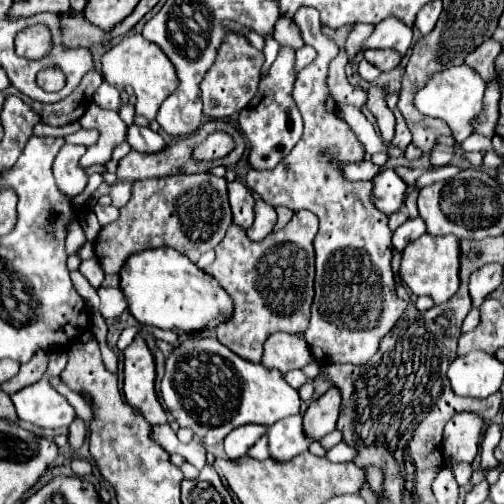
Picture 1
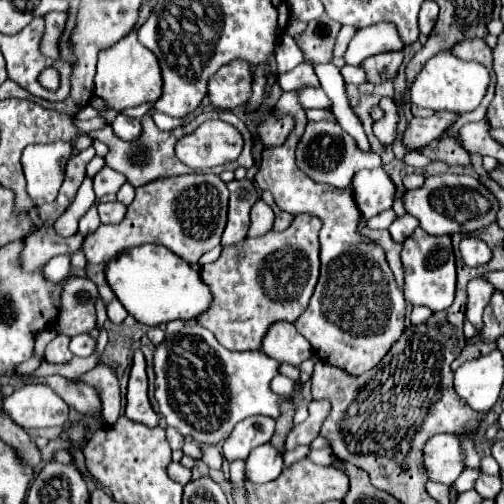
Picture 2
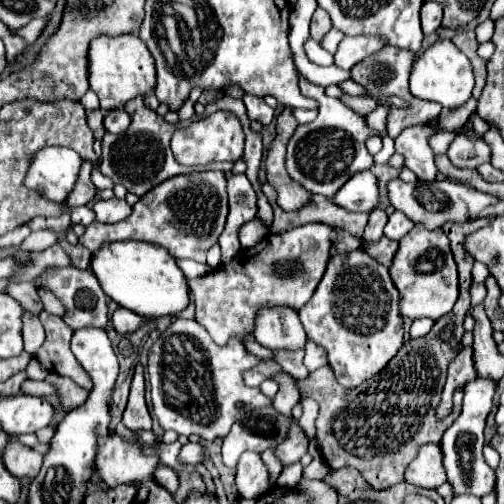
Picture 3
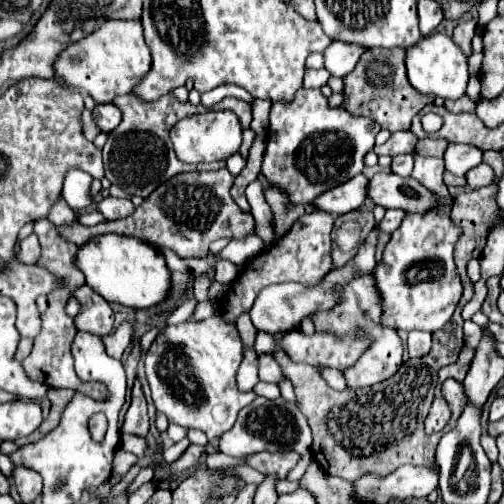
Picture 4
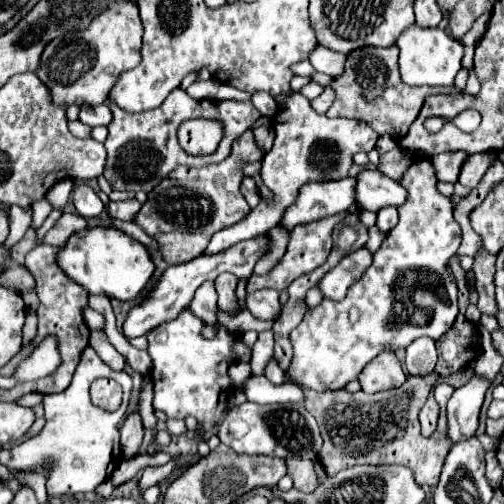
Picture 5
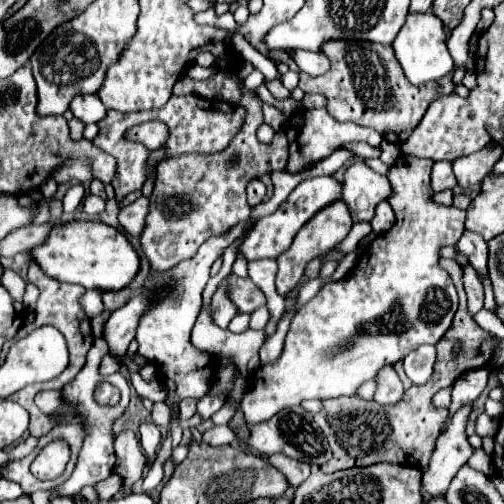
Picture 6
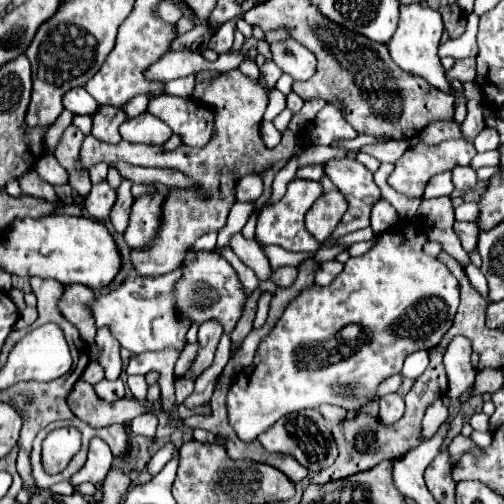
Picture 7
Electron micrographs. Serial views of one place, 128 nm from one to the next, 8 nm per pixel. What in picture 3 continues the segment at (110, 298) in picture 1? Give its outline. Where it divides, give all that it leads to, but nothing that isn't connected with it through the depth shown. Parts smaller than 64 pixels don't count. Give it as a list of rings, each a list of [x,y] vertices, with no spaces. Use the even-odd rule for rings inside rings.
[[[118,308],[114,314],[112,314],[112,324],[118,332],[122,334],[128,334],[128,332],[134,332],[136,328],[142,326],[142,318],[138,314],[130,311],[124,310],[124,308]]]

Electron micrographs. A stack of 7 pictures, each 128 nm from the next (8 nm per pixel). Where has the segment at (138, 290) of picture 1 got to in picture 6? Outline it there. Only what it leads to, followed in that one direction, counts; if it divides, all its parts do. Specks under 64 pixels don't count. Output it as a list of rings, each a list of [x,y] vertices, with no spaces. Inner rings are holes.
[[[74,220],[56,226],[44,244],[30,250],[30,256],[44,268],[44,272],[48,272],[48,276],[100,292],[118,292],[126,288],[140,270],[140,256],[128,238],[104,222],[90,220]]]

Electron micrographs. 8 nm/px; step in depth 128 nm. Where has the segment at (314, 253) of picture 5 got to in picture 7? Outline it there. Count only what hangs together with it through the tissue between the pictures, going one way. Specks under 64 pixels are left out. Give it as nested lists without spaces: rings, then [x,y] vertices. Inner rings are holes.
[[[338,190],[324,192],[324,196],[320,200],[316,200],[316,204],[308,210],[306,230],[318,242],[324,242],[324,240],[328,240],[332,236],[332,232],[336,230],[338,222],[344,216],[344,212],[346,212],[344,196]],[[280,266],[274,274],[272,274],[272,282],[278,286],[278,288],[288,288],[294,284],[298,272],[294,266]]]

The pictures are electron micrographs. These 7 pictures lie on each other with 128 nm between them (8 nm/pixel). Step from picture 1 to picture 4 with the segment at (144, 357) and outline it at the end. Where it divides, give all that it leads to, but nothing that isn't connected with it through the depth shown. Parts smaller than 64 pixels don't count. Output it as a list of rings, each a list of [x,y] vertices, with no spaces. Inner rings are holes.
[[[136,378],[134,388],[132,388],[132,404],[124,416],[122,422],[122,432],[126,434],[136,434],[136,436],[146,436],[150,430],[150,418],[146,412],[146,398],[142,392],[142,384]]]

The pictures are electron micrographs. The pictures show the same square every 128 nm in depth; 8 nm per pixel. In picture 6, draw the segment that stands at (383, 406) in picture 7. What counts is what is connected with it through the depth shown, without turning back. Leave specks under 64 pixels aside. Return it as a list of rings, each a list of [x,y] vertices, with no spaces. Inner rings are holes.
[[[384,366],[378,370],[376,374],[376,392],[374,392],[374,400],[378,404],[396,404],[402,396],[404,396],[404,386],[402,380],[398,378],[394,366]]]

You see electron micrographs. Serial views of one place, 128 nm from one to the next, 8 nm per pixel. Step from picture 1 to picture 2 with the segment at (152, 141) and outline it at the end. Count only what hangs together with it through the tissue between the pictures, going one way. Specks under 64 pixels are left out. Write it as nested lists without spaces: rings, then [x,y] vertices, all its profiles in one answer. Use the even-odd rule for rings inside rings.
[[[118,114],[118,118],[112,122],[112,128],[116,132],[118,138],[126,140],[126,142],[134,142],[140,138],[142,134],[142,124],[140,120],[134,120],[134,118],[126,118],[122,114]]]

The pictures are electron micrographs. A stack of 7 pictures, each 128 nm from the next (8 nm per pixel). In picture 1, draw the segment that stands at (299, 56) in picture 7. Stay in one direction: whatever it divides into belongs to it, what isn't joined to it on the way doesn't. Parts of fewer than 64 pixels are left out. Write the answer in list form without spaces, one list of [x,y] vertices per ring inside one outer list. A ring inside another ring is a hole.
[[[388,18],[388,20],[382,20],[380,24],[376,24],[372,36],[364,44],[364,50],[394,48],[396,52],[400,52],[404,56],[406,50],[410,48],[410,44],[412,44],[412,28],[406,26],[398,18]]]

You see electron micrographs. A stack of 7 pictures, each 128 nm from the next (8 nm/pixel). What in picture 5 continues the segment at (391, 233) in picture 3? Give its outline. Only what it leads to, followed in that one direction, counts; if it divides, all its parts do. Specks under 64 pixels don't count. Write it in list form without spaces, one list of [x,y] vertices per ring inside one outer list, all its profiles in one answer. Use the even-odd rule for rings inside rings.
[[[388,206],[388,208],[382,208],[380,212],[378,212],[378,228],[386,234],[386,232],[390,232],[394,226],[396,226],[396,222],[398,222],[398,210],[396,208],[392,208],[392,206]]]

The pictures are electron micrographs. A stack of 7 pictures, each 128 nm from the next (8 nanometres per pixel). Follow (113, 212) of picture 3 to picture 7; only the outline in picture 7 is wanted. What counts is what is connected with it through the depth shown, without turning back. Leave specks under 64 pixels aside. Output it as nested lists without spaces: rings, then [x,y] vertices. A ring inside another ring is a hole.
[[[144,194],[132,204],[128,228],[124,232],[124,238],[128,246],[142,248],[156,236],[156,226],[160,226],[160,212],[162,212],[162,194]]]

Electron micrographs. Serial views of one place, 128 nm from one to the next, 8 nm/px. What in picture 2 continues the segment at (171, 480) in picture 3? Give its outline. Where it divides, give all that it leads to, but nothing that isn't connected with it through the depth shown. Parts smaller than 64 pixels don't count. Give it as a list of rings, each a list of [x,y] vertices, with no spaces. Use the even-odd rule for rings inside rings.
[[[172,462],[172,464],[168,466],[168,474],[170,474],[176,482],[180,482],[180,484],[188,484],[190,478],[192,478],[192,470],[190,470],[190,468],[184,468],[180,462]]]

